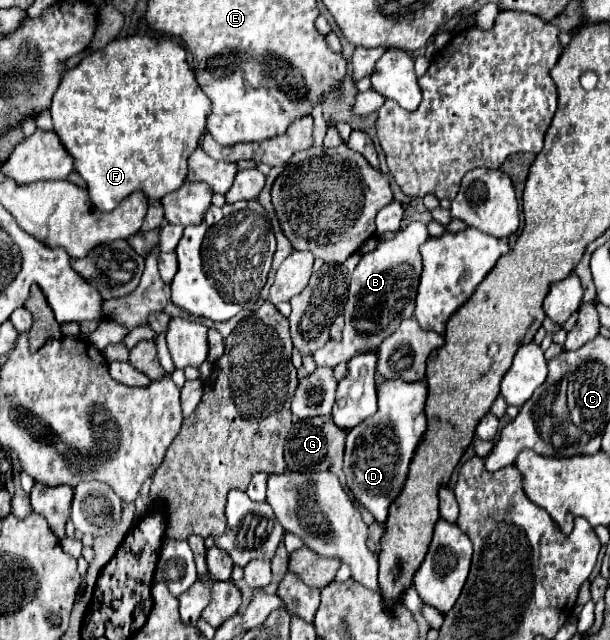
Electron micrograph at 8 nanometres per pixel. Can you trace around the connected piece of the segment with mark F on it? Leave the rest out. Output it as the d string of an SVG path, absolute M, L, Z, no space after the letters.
M130 36L130 38L116 38L116 40L112 40L104 50L86 56L76 68L68 70L62 76L58 90L54 92L50 112L52 112L52 120L54 120L54 132L60 136L62 144L72 154L72 158L74 158L74 170L84 178L84 182L88 186L88 196L90 196L94 208L98 208L100 212L112 212L126 196L130 196L136 190L144 192L150 202L158 202L166 194L176 192L184 184L186 172L188 172L188 158L198 148L200 138L206 134L206 120L208 120L210 108L212 108L212 102L198 88L198 84L194 80L194 72L190 70L188 62L186 62L186 50L176 40L172 40L172 38L156 40L152 36Z

